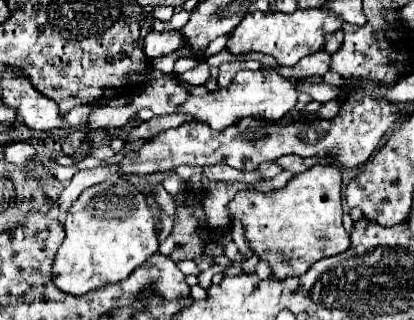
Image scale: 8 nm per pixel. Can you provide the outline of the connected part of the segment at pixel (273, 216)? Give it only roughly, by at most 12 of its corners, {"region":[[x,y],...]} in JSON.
{"region":[[314,164],[228,214],[280,280],[350,246],[342,172]]}

